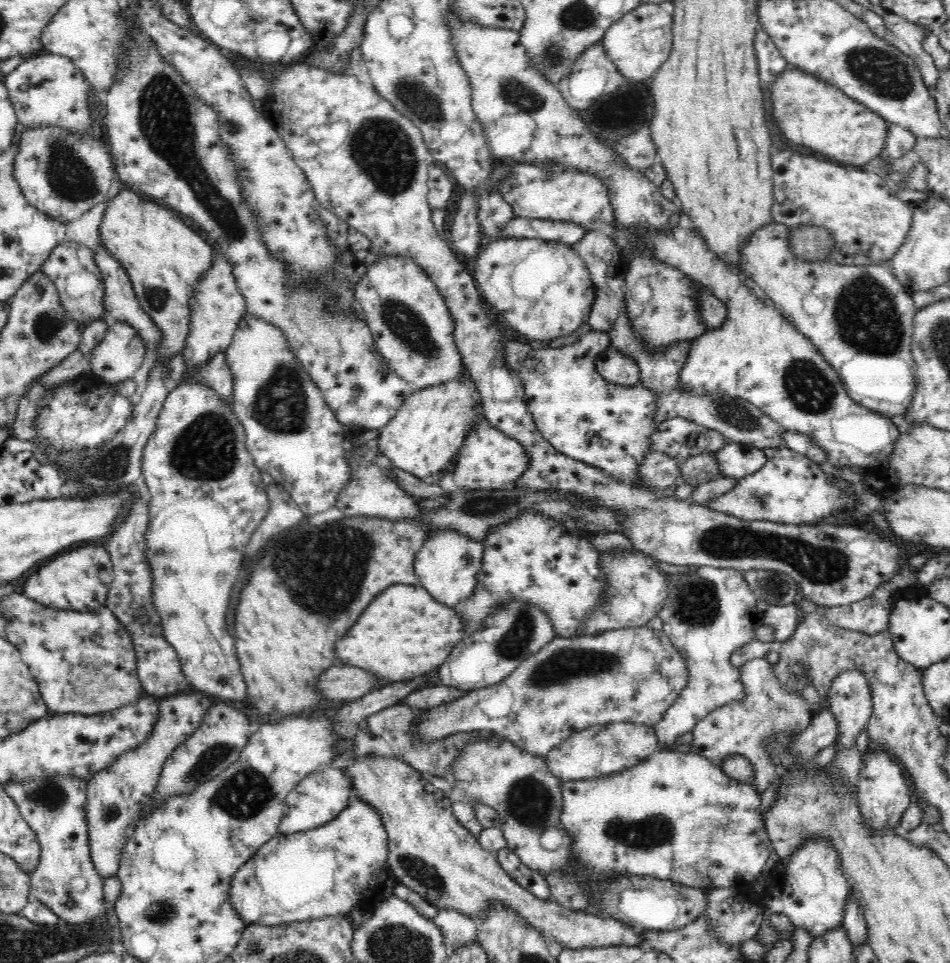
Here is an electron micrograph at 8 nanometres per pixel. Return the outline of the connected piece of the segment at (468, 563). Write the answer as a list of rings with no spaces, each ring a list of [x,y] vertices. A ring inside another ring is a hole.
[[[430,530],[426,542],[415,556],[414,570],[418,576],[415,586],[425,588],[440,604],[455,608],[477,587],[477,574],[482,566],[484,545],[457,530]]]

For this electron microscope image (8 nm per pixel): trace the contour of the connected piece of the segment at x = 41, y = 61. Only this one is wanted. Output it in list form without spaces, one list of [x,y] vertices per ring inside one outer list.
[[[50,53],[28,56],[6,75],[3,83],[8,89],[20,127],[54,125],[82,135],[92,132],[94,120],[92,106],[88,103],[92,84],[69,58]]]

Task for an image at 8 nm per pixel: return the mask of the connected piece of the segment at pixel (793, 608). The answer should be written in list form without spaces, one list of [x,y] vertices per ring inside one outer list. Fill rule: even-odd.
[[[758,600],[756,607],[759,612],[759,622],[774,627],[776,641],[788,640],[795,633],[802,618],[796,602],[788,606],[772,606]]]

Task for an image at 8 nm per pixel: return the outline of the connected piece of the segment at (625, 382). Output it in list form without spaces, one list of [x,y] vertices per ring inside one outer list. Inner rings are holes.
[[[610,346],[595,360],[595,369],[609,384],[634,387],[639,384],[640,370],[629,356],[624,356]]]

